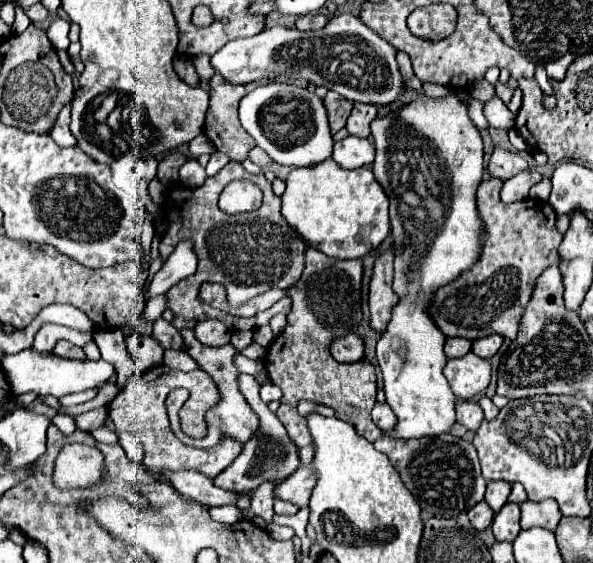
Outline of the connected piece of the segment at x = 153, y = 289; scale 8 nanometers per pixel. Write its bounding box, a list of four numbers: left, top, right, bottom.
[148,240,198,296]

